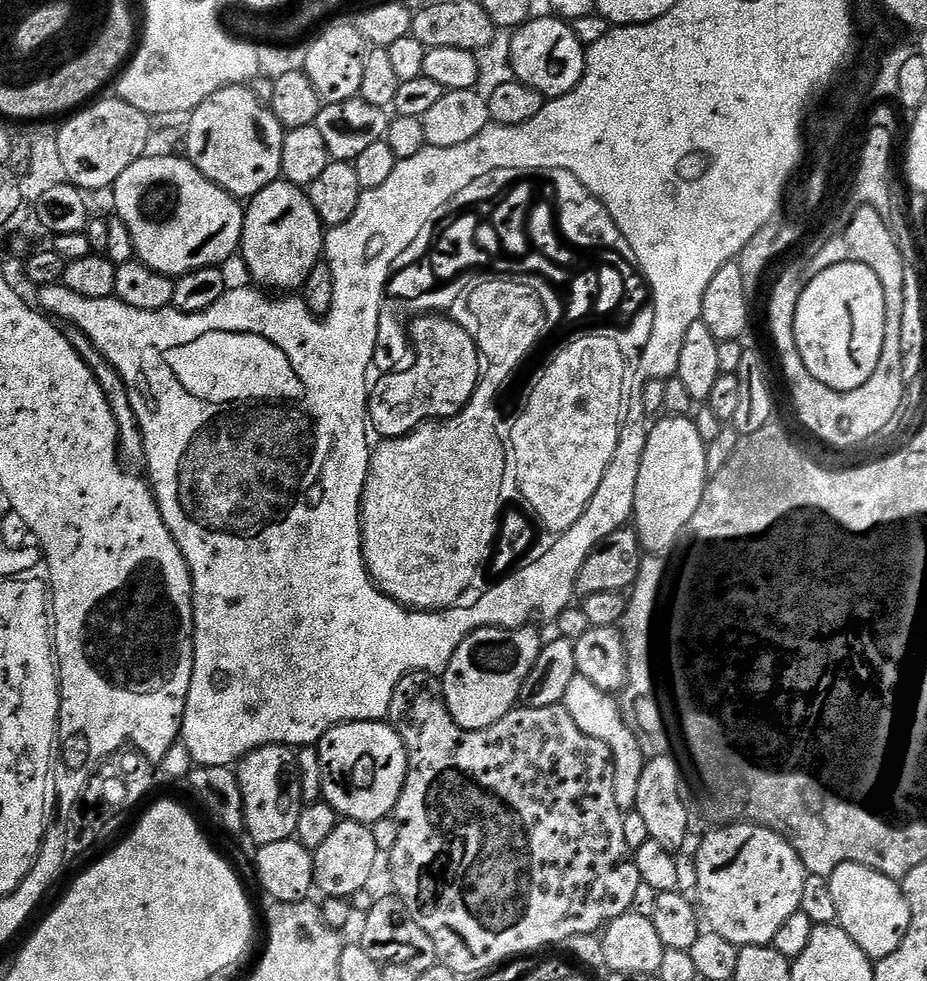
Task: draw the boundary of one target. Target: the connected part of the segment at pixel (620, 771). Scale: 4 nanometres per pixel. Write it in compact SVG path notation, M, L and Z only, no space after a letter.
M577 682L567 688L562 703L566 710L570 710L570 718L574 718L582 734L598 738L598 742L606 742L606 746L610 746L614 758L614 798L618 801L621 812L633 811L638 798L638 781L642 779L642 770L646 763L646 749L641 737L626 719L621 701L611 692L598 690L598 686Z

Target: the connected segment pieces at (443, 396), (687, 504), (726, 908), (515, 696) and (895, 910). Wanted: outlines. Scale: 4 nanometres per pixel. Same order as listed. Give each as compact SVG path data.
M420 318L409 326L409 331L418 346L416 364L405 375L369 389L374 432L383 439L407 436L426 423L443 422L456 416L474 389L475 351L459 327L446 324L442 318Z
M665 415L649 427L631 518L645 553L661 554L669 549L674 537L694 518L694 510L698 510L698 502L702 502L709 481L707 450L708 445L702 442L702 434L698 434L692 416Z
M754 823L720 826L694 852L698 872L698 901L711 931L737 946L771 945L782 922L800 911L804 863L784 837Z
M535 627L523 628L480 628L472 632L454 650L450 662L444 667L442 683L444 685L444 701L458 726L466 730L482 730L494 726L506 713L517 707L520 691L526 682L526 674L534 670L534 662L538 662L538 654L542 647L542 639L535 632Z
M843 864L832 871L828 877L830 882L830 895L834 897L834 906L838 910L836 923L862 950L867 954L868 959L875 962L894 954L910 926L910 906L906 906L903 887L897 881L891 880L886 874L878 874L861 864Z

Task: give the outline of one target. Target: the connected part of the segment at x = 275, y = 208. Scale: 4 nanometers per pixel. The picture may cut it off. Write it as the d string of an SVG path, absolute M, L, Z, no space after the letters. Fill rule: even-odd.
M287 182L266 186L251 197L244 214L244 237L240 239L242 256L248 272L261 289L277 288L277 293L292 294L303 289L310 270L324 256L326 229L303 188Z

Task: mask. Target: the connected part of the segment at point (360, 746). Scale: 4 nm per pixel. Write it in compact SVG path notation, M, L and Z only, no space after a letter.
M375 720L340 724L322 737L318 751L322 762L323 803L334 806L341 818L371 826L395 813L408 773L408 751L391 724Z

